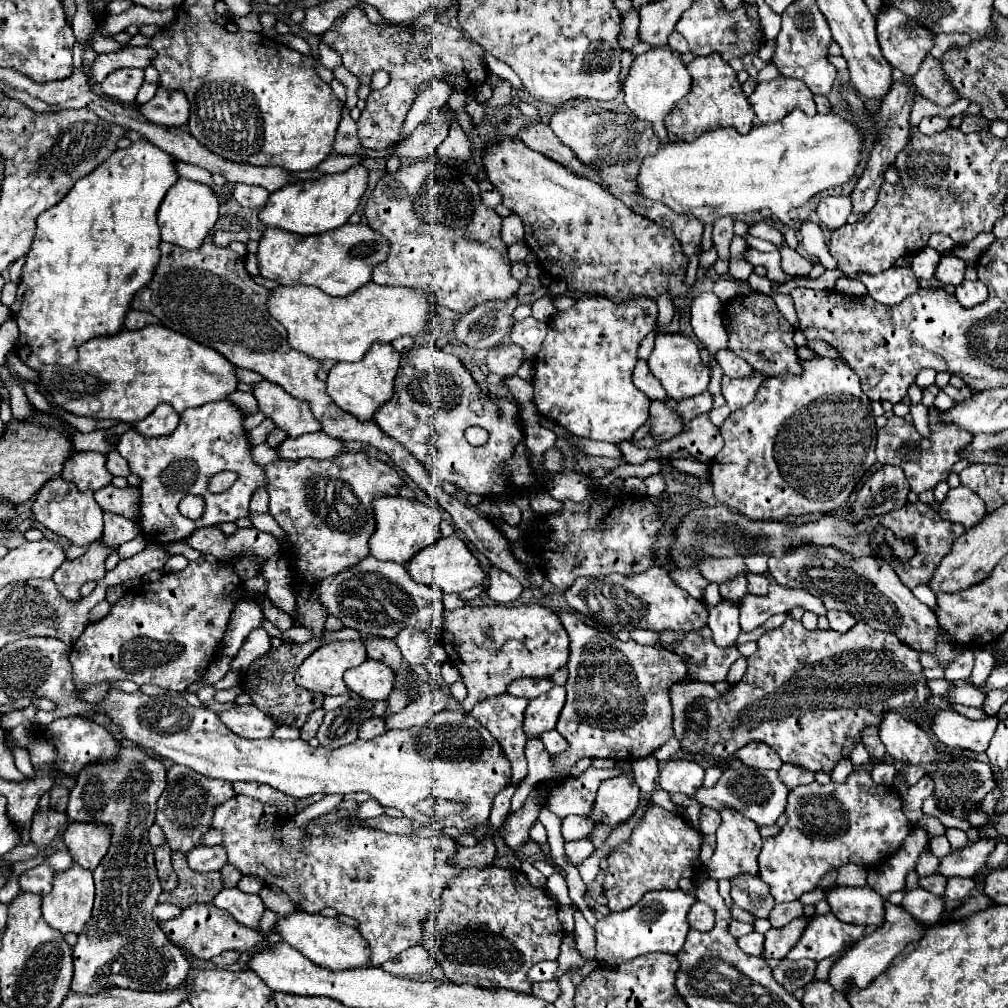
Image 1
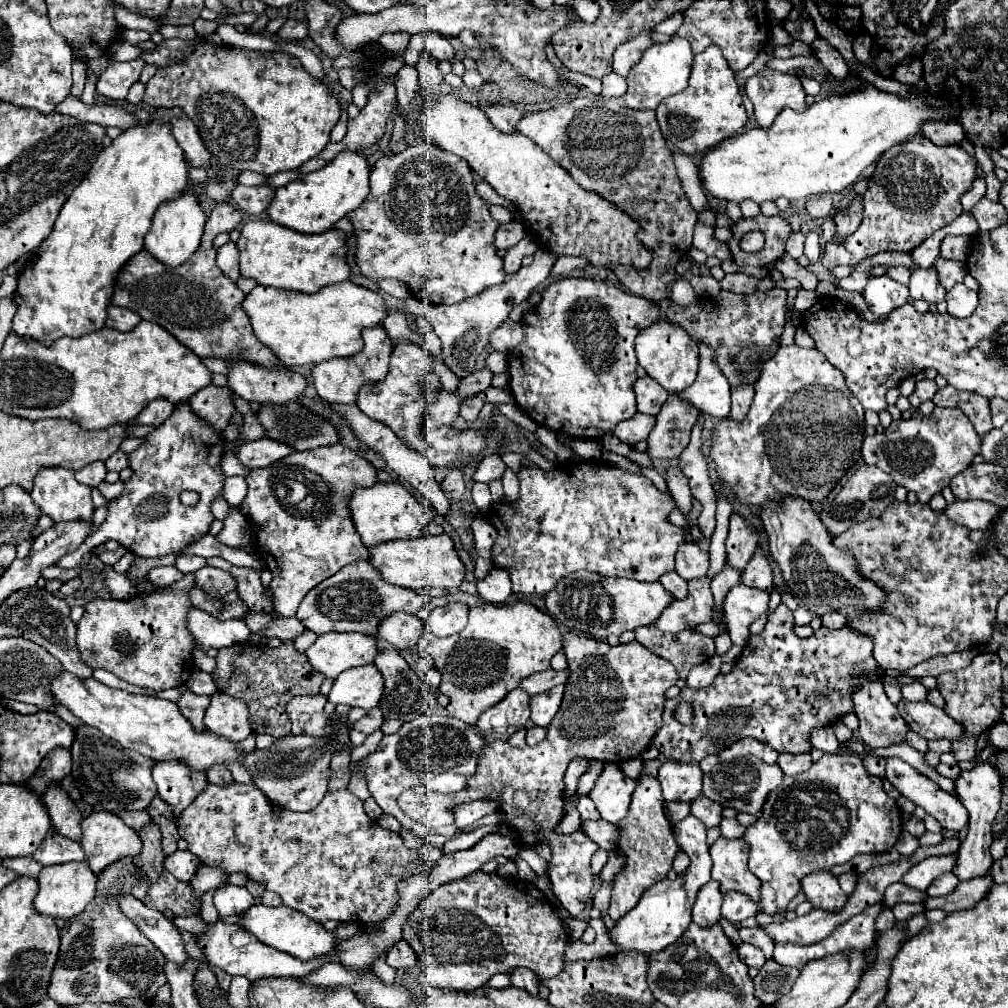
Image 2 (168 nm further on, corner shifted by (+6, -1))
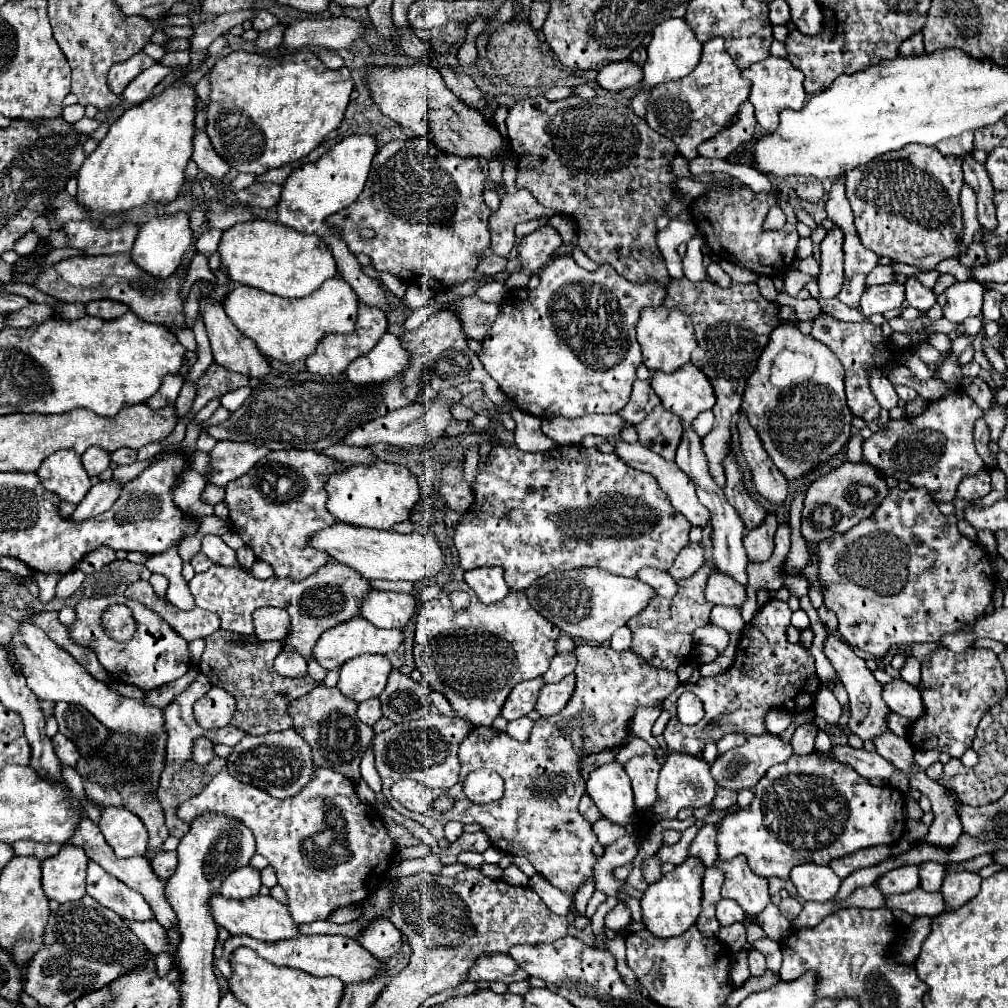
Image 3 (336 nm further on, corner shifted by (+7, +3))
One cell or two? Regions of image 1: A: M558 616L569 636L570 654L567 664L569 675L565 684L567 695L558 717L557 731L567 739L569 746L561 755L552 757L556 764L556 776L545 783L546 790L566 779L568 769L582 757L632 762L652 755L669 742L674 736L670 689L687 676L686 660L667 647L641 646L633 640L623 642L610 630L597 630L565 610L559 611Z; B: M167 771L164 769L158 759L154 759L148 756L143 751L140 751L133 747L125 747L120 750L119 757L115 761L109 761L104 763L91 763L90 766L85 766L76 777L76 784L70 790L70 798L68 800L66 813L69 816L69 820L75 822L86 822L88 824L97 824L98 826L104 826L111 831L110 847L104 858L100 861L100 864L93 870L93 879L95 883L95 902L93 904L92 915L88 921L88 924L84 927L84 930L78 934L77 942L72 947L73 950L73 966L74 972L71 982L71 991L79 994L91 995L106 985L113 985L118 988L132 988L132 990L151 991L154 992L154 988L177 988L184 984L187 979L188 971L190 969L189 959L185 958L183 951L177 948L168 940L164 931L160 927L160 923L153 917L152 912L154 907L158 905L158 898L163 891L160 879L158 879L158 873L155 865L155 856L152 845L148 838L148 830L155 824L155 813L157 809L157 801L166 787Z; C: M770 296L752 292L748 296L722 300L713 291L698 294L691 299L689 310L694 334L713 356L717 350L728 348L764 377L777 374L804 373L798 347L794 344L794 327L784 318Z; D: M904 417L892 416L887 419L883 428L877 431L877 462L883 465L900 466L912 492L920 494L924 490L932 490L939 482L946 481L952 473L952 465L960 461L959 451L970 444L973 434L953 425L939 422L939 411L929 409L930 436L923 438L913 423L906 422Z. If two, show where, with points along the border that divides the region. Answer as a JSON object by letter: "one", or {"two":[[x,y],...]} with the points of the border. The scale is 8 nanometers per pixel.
{"A":"one","B":"one","C":{"two":[[724,302],[722,305],[722,323],[728,338],[727,347]]},"D":"one"}

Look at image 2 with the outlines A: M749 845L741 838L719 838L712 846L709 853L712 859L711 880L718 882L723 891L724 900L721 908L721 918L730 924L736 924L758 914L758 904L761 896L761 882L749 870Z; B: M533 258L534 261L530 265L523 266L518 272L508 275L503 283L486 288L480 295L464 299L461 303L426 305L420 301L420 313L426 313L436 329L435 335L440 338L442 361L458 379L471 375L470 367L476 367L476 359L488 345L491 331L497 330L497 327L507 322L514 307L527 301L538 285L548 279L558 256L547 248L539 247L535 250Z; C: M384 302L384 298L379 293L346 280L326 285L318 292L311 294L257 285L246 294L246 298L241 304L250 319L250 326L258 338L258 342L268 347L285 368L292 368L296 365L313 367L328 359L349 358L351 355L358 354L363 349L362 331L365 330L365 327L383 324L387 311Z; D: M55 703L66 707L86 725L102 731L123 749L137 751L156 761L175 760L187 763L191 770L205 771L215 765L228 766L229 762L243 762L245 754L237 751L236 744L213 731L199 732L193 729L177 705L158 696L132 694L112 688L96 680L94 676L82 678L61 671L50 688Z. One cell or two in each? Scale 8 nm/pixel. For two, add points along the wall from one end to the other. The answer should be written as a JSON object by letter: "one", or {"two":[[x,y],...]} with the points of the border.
{"A":{"two":[[724,894],[729,890],[736,890],[748,896],[757,905]]},"B":"one","C":"one","D":"one"}

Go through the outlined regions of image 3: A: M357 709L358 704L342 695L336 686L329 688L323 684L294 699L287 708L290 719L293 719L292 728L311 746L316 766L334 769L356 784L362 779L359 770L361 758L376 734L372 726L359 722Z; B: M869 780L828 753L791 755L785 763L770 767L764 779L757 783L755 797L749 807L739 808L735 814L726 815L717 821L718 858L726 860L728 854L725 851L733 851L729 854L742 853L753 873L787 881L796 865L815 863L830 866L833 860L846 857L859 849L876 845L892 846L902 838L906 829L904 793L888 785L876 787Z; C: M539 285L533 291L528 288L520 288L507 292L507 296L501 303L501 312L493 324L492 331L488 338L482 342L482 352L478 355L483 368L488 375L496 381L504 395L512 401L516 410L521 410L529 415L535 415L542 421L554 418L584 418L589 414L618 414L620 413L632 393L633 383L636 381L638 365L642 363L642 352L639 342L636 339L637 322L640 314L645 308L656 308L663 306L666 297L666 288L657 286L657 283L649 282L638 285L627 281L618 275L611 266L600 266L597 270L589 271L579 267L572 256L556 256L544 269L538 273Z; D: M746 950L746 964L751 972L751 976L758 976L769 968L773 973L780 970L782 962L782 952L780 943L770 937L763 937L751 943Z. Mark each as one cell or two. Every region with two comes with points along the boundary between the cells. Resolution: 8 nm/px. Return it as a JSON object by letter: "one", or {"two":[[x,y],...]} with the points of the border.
{"A":"one","B":"one","C":"one","D":{"two":[[750,946],[752,945],[765,957],[766,967]]}}

